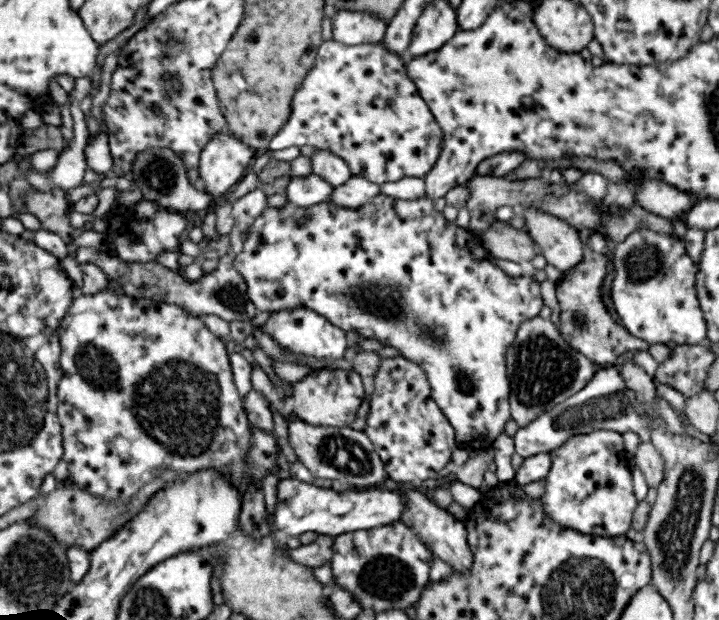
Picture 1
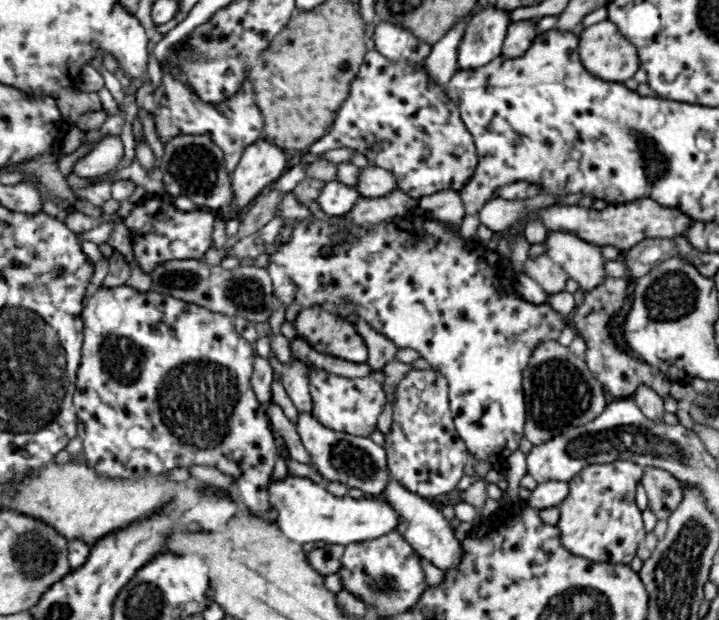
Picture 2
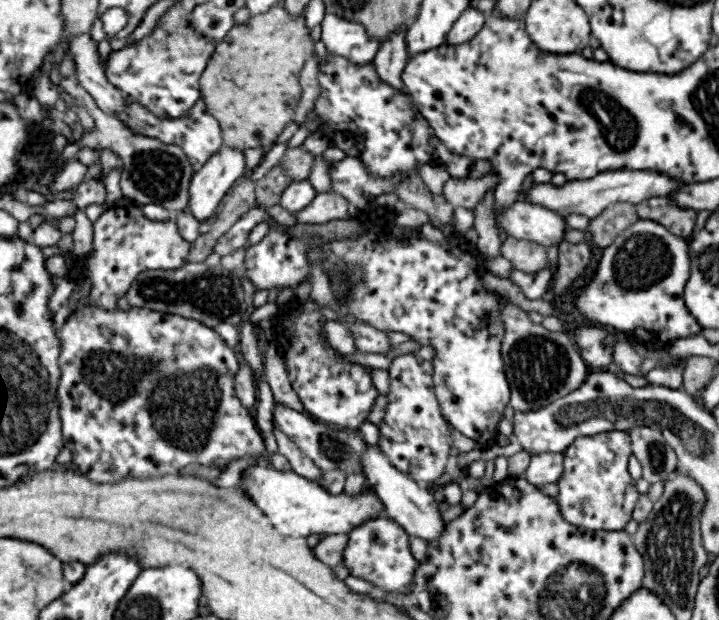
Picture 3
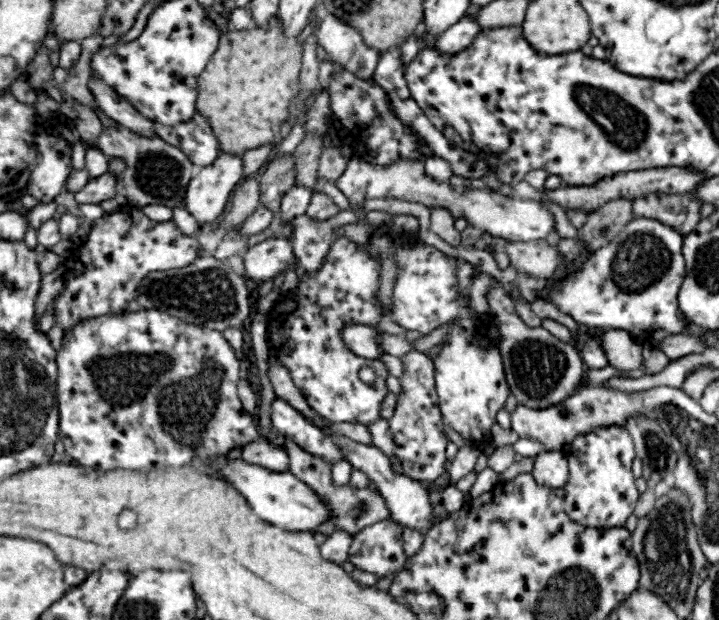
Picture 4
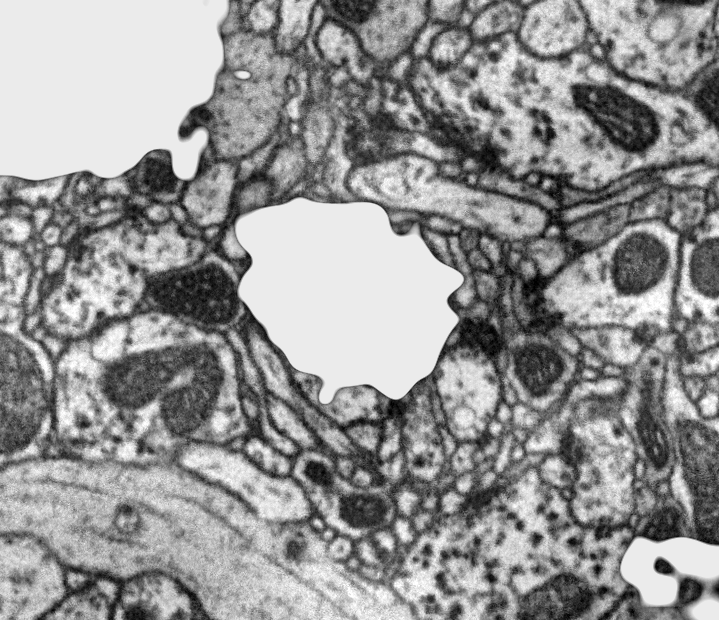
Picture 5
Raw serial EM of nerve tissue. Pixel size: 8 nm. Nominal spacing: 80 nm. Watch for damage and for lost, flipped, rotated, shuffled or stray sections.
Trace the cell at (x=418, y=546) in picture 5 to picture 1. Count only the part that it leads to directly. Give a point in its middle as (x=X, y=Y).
(x=538, y=592)

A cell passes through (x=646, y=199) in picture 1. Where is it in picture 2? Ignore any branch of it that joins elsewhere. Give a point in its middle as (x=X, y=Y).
(x=707, y=238)

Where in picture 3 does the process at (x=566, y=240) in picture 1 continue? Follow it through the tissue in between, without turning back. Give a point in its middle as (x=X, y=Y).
(x=523, y=220)

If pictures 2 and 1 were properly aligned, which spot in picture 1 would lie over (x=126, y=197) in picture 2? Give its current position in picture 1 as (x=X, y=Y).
(x=92, y=209)

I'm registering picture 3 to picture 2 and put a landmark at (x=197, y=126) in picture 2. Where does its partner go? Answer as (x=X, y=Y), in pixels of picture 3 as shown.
(x=157, y=133)

